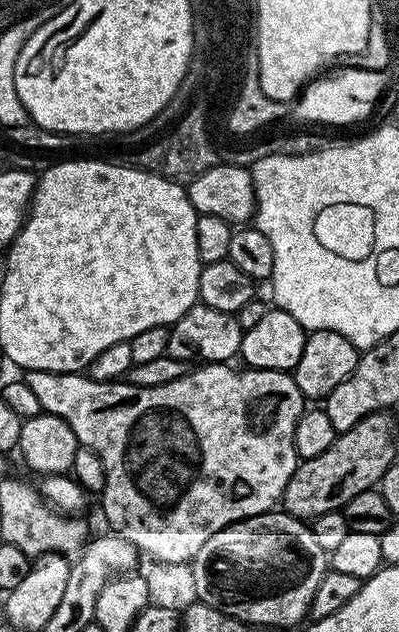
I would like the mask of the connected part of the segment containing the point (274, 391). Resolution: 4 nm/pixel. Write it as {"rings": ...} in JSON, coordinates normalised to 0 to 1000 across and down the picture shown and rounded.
{"rings":[[[551,574],[506,578],[494,584],[469,585],[466,592],[454,593],[441,603],[421,603],[421,609],[391,609],[388,612],[343,612],[338,606],[323,603],[263,606],[226,598],[216,590],[63,589],[60,604],[70,609],[70,616],[80,616],[80,622],[90,622],[108,652],[170,666],[180,685],[190,685],[198,703],[231,710],[231,717],[241,717],[251,723],[251,729],[261,729],[266,766],[256,775],[251,794],[256,794],[256,809],[266,813],[268,824],[276,826],[273,839],[306,853],[318,853],[328,862],[346,867],[358,880],[376,878],[366,881],[398,892],[476,891],[521,850],[564,840],[607,823],[679,807],[704,791],[732,748],[747,741],[752,728],[747,714],[737,709],[737,687],[742,685],[742,666],[752,666],[762,649],[762,633],[734,592],[714,587],[642,587],[634,584],[584,587],[581,582],[584,579]]]}

